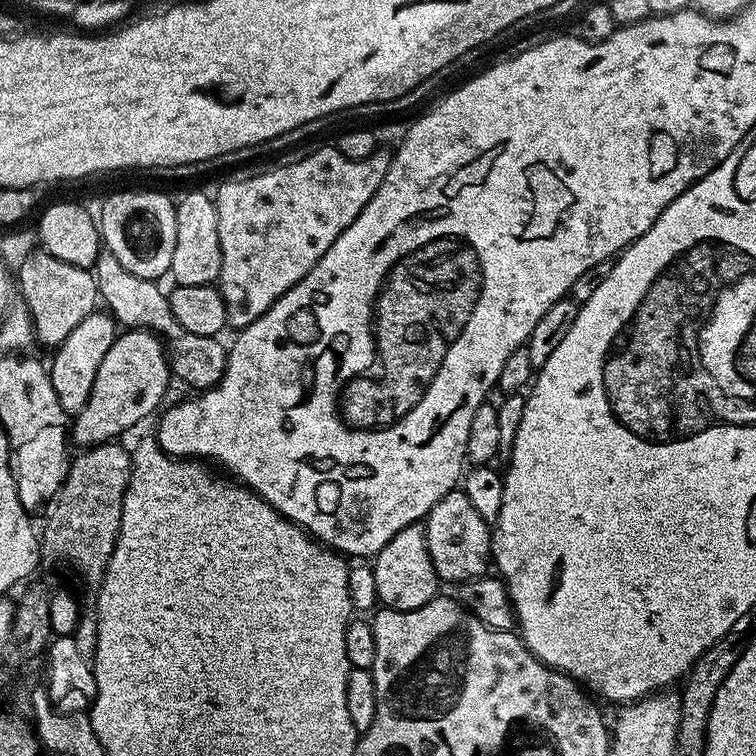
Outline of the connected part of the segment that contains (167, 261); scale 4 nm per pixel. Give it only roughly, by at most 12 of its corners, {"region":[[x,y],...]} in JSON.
{"region":[[116,192],[98,211],[103,247],[130,274],[172,271],[176,205]]}

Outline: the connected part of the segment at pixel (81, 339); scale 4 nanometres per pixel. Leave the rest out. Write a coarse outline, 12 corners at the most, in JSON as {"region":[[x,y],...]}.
{"region":[[91,312],[47,369],[68,414],[86,406],[118,325]]}

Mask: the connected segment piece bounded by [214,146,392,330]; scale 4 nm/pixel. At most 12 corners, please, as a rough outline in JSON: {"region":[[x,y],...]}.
{"region":[[320,148],[214,192],[233,329],[310,274],[391,161]]}

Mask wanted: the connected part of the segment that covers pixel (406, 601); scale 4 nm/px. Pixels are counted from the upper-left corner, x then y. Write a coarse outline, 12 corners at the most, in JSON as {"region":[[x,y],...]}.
{"region":[[423,523],[374,557],[383,607],[418,610],[438,594]]}

